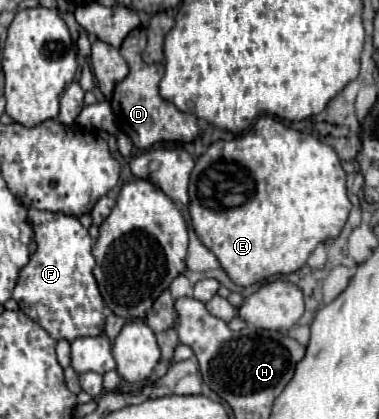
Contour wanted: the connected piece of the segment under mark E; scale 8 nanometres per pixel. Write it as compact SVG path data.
M261 115L251 131L247 131L247 133L243 133L243 135L231 139L231 141L215 141L195 163L195 169L191 173L189 197L191 197L189 213L191 213L191 223L193 223L193 229L195 229L197 237L203 241L203 245L211 253L215 253L215 257L219 259L219 263L227 271L227 275L233 279L233 283L237 283L241 287L255 285L255 283L259 283L259 281L263 281L271 275L287 275L287 273L293 273L299 267L303 267L307 257L313 253L313 249L319 243L325 243L329 239L339 237L339 233L341 233L341 229L343 229L343 225L349 217L349 211L351 211L351 201L347 197L347 173L343 171L335 149L321 143L313 135L305 135L301 131L295 131L295 129L283 125L279 119L275 119L271 115Z

